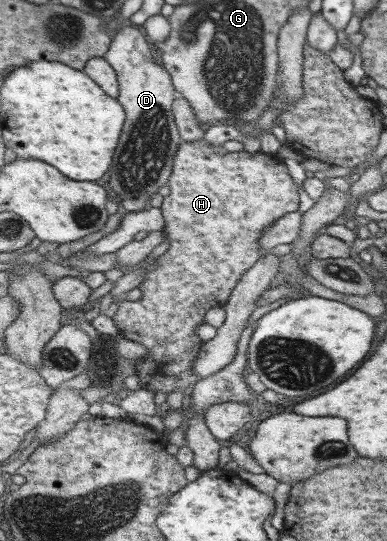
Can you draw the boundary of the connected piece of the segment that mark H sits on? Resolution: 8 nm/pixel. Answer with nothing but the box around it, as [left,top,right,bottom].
[111,139,301,470]

